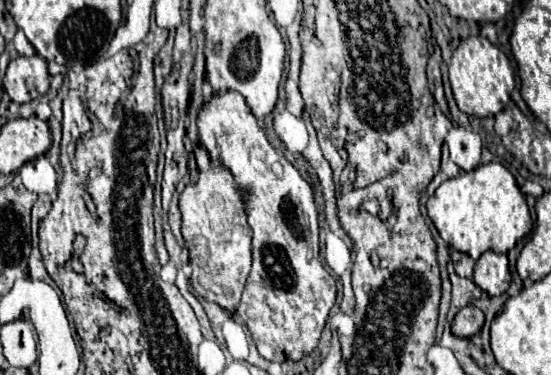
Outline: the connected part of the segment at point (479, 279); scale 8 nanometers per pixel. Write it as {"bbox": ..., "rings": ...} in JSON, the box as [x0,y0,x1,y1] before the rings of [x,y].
{"bbox":[474,251,510,295],"rings":[[[486,251],[476,261],[474,283],[488,295],[502,295],[510,285],[510,269],[506,253]]]}

